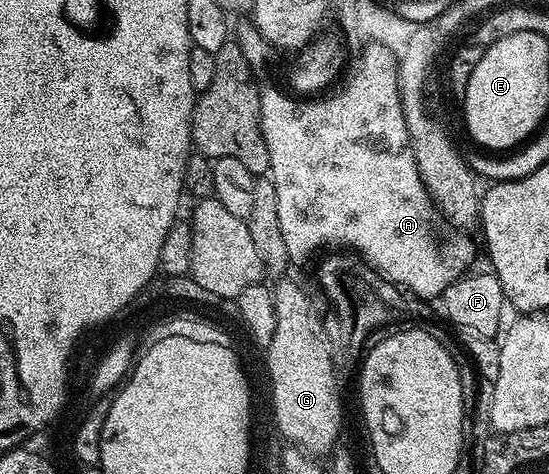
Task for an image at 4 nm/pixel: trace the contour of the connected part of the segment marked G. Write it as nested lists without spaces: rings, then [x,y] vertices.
[[[290,277],[275,283],[278,284],[273,284],[272,294],[276,333],[272,333],[272,341],[265,347],[274,375],[275,396],[271,399],[271,410],[275,427],[285,442],[298,446],[307,454],[322,457],[337,446],[344,397],[335,392],[334,379],[330,379],[330,363],[326,363],[327,341],[320,329],[318,332],[318,319],[305,289],[293,283]]]

